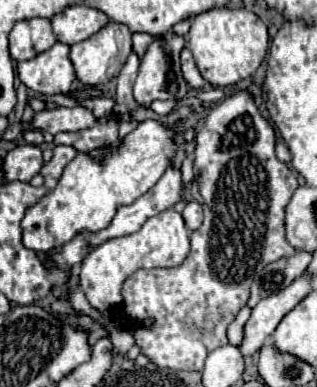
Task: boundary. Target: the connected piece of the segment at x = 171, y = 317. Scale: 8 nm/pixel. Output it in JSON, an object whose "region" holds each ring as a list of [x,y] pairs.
{"region":[[[238,91],[214,105],[194,141],[194,181],[198,183],[198,195],[194,195],[194,199],[204,205],[204,223],[192,231],[192,247],[184,263],[170,269],[138,269],[126,279],[124,311],[120,313],[126,325],[138,325],[138,321],[146,317],[156,319],[152,327],[138,327],[134,331],[136,343],[156,367],[176,371],[202,371],[206,355],[228,343],[226,327],[240,307],[246,305],[254,273],[276,259],[296,253],[296,249],[286,241],[284,207],[298,187],[298,179],[286,163],[276,159],[274,129],[260,115],[254,99],[246,91]]]}

